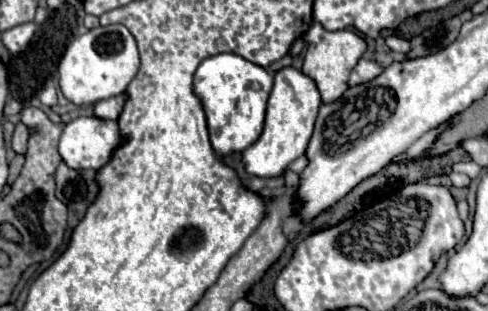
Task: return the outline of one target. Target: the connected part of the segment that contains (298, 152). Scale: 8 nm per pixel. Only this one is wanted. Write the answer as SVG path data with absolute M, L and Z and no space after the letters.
M287 66L275 74L273 90L267 102L267 118L263 134L255 144L251 144L243 152L243 162L247 172L255 176L277 176L283 172L283 168L305 154L307 142L313 134L313 124L317 118L321 106L321 96L317 90L315 80L307 76L303 70L297 70L293 66Z

